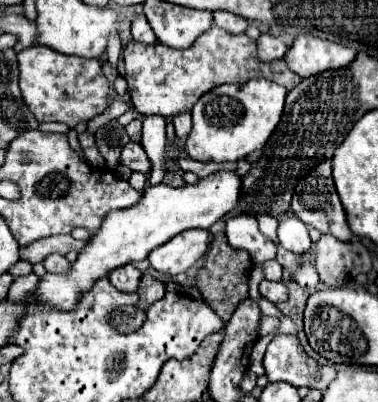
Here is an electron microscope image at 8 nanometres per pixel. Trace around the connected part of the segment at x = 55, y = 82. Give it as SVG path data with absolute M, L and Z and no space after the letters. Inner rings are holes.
M34 44L28 52L20 52L18 68L24 104L38 122L64 122L68 128L76 128L78 124L102 114L108 104L110 86L98 60L66 56L48 46Z

